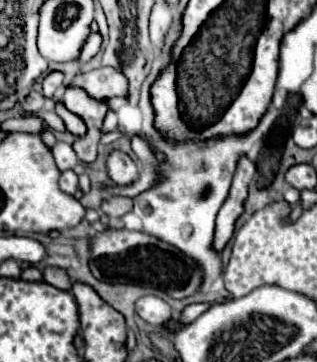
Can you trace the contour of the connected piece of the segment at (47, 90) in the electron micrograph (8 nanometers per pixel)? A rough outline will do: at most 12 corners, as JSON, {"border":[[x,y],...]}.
{"border":[[51,72],[43,80],[43,96],[53,98],[63,84],[61,72]]}

